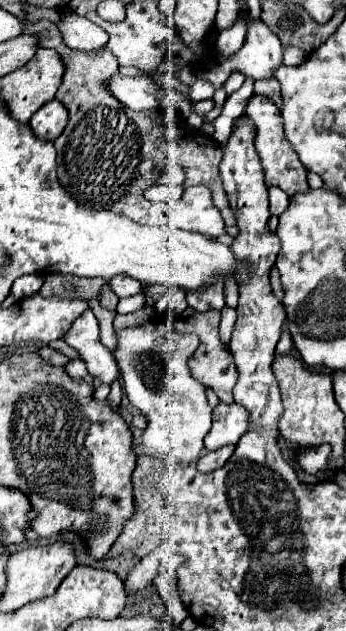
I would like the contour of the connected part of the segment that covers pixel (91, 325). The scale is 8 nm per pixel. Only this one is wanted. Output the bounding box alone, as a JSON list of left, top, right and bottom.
[62,308,118,384]

